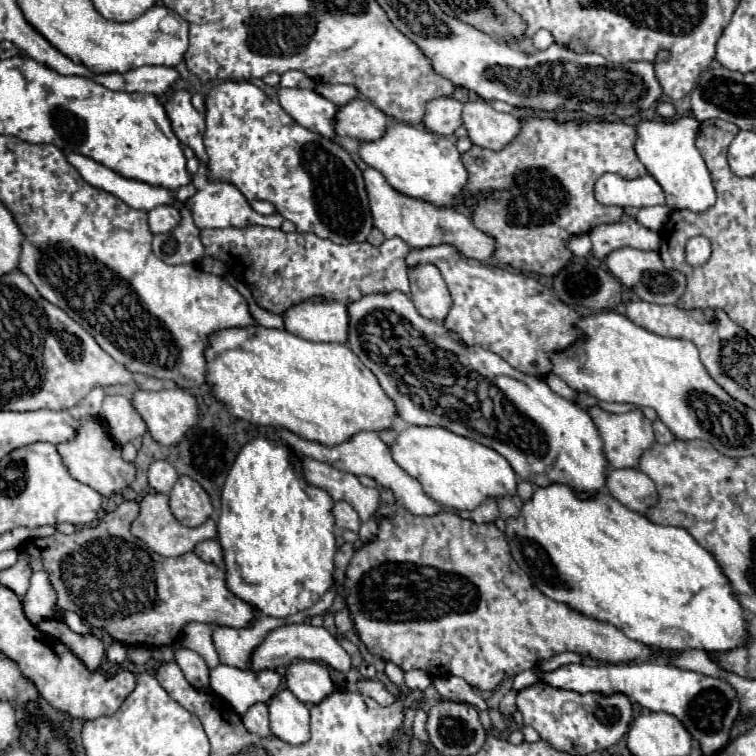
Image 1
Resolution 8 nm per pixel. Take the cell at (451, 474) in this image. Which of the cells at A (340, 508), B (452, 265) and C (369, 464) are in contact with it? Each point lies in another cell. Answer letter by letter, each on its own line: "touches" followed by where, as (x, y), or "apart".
A: apart
B: apart
C: touches (414, 478)

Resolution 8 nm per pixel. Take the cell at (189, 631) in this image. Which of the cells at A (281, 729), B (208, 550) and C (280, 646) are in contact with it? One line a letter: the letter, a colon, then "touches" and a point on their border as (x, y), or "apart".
A: apart
B: apart
C: apart

